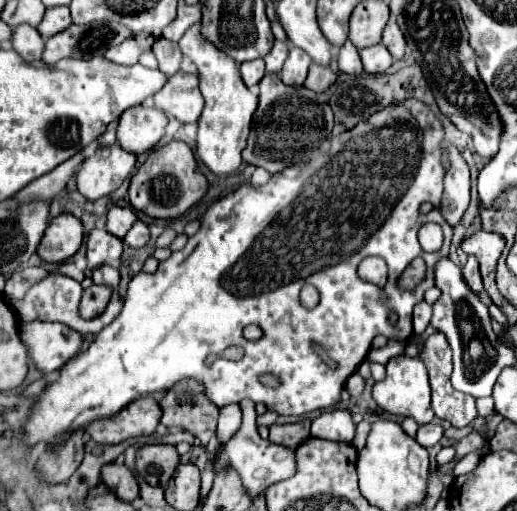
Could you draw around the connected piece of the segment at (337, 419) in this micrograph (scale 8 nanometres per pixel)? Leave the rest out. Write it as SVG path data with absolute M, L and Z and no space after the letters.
M331 409L321 413L311 425L311 435L351 443L355 437L355 423L351 419L351 413L347 409Z

